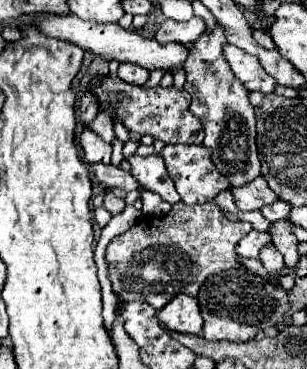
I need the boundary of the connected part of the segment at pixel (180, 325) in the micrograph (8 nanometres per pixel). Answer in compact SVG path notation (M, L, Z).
M189 294L175 296L157 312L157 318L165 328L183 334L201 334L203 328L199 302Z

